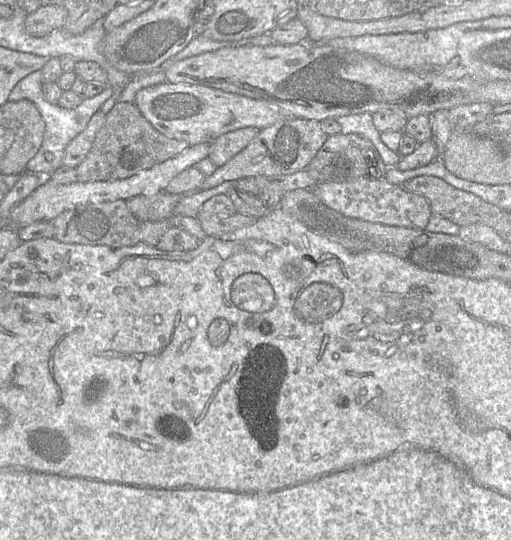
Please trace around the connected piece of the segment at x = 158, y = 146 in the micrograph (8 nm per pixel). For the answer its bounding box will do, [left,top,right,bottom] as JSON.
[76,102,188,181]

